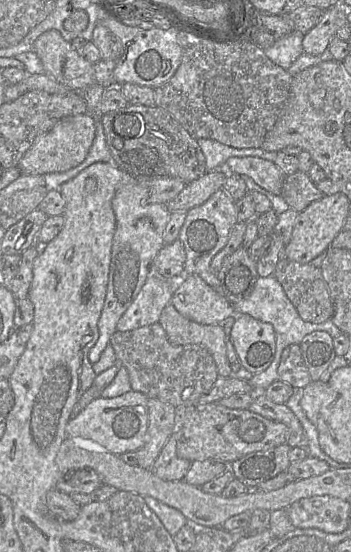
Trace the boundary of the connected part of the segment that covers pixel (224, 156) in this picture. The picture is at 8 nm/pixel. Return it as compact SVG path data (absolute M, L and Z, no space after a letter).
M200 138L197 140L206 157L206 170L220 170L222 165L231 157L256 156L275 162L277 152L265 151L259 148L234 148L212 139Z

